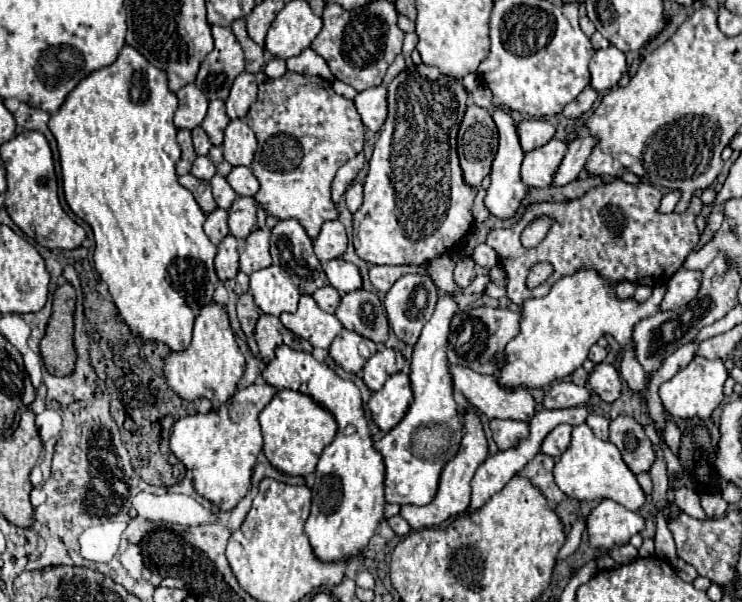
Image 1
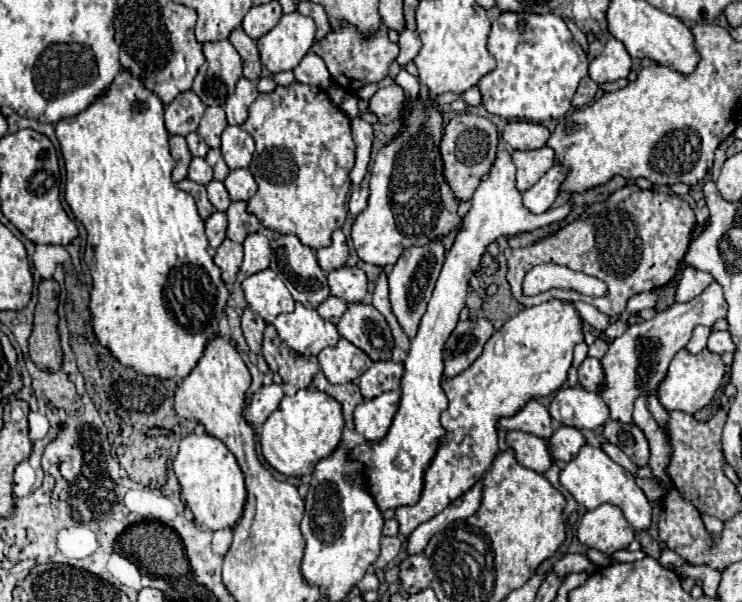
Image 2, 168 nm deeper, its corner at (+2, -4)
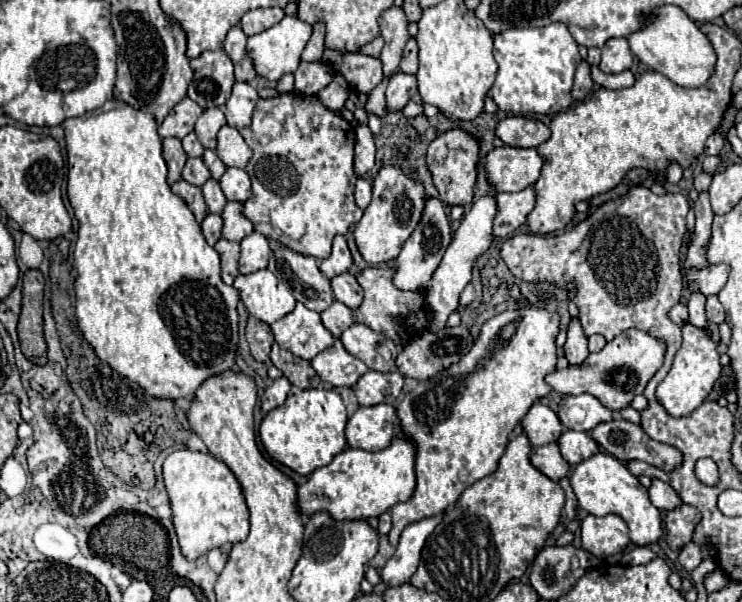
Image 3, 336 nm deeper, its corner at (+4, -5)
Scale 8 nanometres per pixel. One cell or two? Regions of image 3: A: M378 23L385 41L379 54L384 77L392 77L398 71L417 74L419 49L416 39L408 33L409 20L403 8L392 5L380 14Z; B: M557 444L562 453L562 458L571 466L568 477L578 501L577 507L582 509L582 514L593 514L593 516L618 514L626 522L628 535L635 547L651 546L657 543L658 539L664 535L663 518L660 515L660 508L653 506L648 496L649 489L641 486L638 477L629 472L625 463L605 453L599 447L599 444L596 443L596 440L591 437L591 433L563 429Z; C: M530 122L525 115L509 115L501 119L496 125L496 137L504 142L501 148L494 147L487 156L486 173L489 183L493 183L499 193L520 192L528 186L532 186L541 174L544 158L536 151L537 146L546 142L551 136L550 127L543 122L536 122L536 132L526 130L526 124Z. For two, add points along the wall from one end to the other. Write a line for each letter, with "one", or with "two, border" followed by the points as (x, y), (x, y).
A: two, border (410, 36), (403, 47), (398, 65), (399, 70)
B: two, border (601, 450), (596, 451), (571, 467)
C: two, border (504, 145), (520, 147), (535, 148)

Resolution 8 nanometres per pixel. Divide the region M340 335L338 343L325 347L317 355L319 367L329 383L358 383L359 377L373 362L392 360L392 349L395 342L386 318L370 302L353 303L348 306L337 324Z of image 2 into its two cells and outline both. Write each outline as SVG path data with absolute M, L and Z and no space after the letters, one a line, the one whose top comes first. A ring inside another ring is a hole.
M370 302L348 306L337 324L340 338L362 349L373 362L392 360L395 342L386 318Z
M340 338L332 347L325 347L317 355L319 367L329 383L358 383L359 377L373 361L347 339Z

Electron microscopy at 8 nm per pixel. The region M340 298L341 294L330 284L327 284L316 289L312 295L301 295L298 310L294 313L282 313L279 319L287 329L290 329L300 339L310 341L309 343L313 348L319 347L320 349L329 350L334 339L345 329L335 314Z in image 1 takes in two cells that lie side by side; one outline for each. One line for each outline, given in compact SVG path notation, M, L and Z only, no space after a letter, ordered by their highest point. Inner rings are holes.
M330 284L316 289L311 296L323 311L332 314L335 314L341 298L341 294L334 287L331 287Z
M301 295L298 310L282 313L280 321L300 339L310 341L312 347L328 349L345 327L336 314L323 311L311 295Z

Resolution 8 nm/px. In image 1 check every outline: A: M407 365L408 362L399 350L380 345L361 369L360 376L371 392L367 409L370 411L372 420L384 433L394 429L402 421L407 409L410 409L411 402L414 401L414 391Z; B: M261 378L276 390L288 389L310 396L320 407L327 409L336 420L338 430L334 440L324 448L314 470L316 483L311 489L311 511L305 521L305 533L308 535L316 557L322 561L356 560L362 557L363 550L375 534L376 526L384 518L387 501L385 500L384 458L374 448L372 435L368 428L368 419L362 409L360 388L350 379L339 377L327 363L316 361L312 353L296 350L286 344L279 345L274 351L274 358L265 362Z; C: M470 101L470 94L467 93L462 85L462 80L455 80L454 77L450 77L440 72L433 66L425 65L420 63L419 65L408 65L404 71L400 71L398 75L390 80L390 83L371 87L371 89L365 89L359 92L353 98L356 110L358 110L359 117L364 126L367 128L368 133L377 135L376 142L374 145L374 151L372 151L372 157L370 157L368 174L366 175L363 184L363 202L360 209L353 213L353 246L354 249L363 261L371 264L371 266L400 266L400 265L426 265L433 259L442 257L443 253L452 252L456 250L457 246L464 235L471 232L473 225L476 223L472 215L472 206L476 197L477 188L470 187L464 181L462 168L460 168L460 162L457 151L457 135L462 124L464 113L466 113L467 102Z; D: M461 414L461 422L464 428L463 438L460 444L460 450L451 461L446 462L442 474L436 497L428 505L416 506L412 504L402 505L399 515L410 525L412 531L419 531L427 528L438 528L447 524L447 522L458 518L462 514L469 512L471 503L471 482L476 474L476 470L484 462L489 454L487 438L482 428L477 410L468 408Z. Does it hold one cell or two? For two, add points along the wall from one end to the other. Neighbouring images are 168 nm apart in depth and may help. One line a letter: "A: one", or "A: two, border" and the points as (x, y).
A: two, border (406, 369), (395, 372), (378, 390), (371, 392)
B: one
C: two, border (386, 85), (387, 112), (377, 135)
D: one

